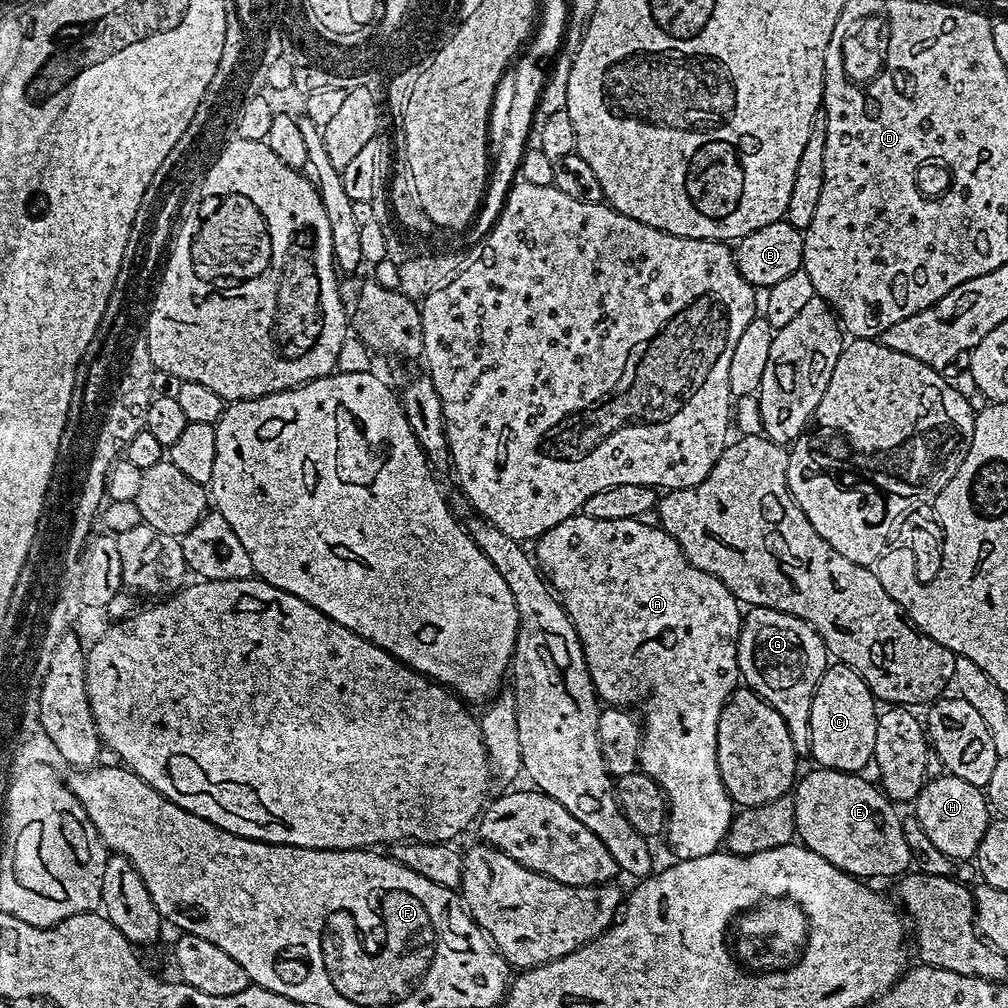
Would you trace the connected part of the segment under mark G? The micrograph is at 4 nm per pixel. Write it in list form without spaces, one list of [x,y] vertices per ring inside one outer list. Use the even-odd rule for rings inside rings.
[[[752,608],[749,613],[749,616],[747,613],[743,617],[740,633],[736,636],[736,670],[739,679],[747,691],[766,701],[779,714],[781,724],[784,724],[788,731],[791,747],[795,748],[797,753],[807,753],[812,695],[816,692],[816,683],[830,666],[828,651],[824,649],[824,643],[810,625],[790,614],[773,608]]]

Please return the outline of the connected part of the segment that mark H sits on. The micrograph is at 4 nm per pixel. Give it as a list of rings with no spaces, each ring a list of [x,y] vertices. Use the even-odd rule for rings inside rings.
[[[943,774],[929,779],[914,801],[916,820],[924,831],[924,836],[949,861],[971,861],[975,857],[978,846],[986,834],[990,823],[990,805],[985,793],[970,782],[962,782],[962,778]]]

